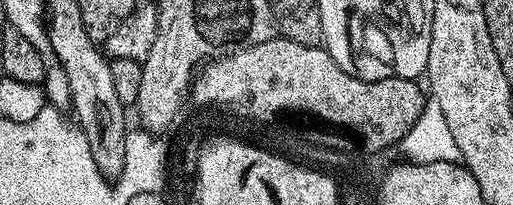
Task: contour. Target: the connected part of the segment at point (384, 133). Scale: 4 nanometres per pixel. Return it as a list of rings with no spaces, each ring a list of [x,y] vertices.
[[[277,37],[270,41],[262,41],[253,47],[242,47],[230,55],[222,55],[219,59],[205,62],[192,80],[190,99],[202,109],[210,108],[211,100],[232,99],[249,99],[259,112],[272,111],[277,107],[307,107],[308,110],[318,111],[319,114],[327,115],[329,119],[344,124],[345,132],[353,131],[364,142],[365,152],[384,151],[387,147],[395,148],[410,129],[410,125],[414,125],[414,121],[422,113],[426,95],[420,92],[420,87],[416,83],[419,82],[412,77],[378,81],[359,79],[346,73],[342,65],[338,65],[323,46],[311,47],[298,41]]]

